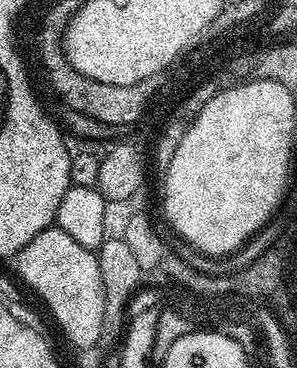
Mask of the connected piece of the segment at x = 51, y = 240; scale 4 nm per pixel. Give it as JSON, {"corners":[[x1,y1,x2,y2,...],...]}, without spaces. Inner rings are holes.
{"corners":[[51,227,40,231,28,247,21,249,17,261,21,284,26,284,50,308,63,335,80,351,95,348,104,325,104,287,100,283,97,252,80,247,68,231]]}

